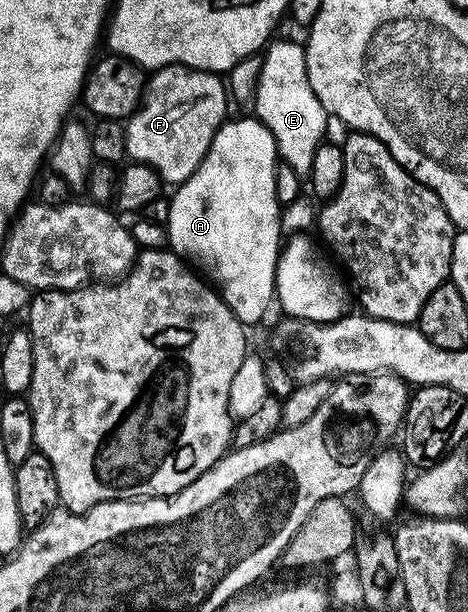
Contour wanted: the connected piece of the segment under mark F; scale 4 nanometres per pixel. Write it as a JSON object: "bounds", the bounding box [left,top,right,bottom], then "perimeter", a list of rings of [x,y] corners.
{"bounds":[123,64,229,185],"perimeter":[[[170,64],[150,73],[143,99],[123,129],[123,146],[134,163],[147,164],[164,185],[184,184],[205,158],[219,127],[228,119],[229,88],[213,72]]]}

